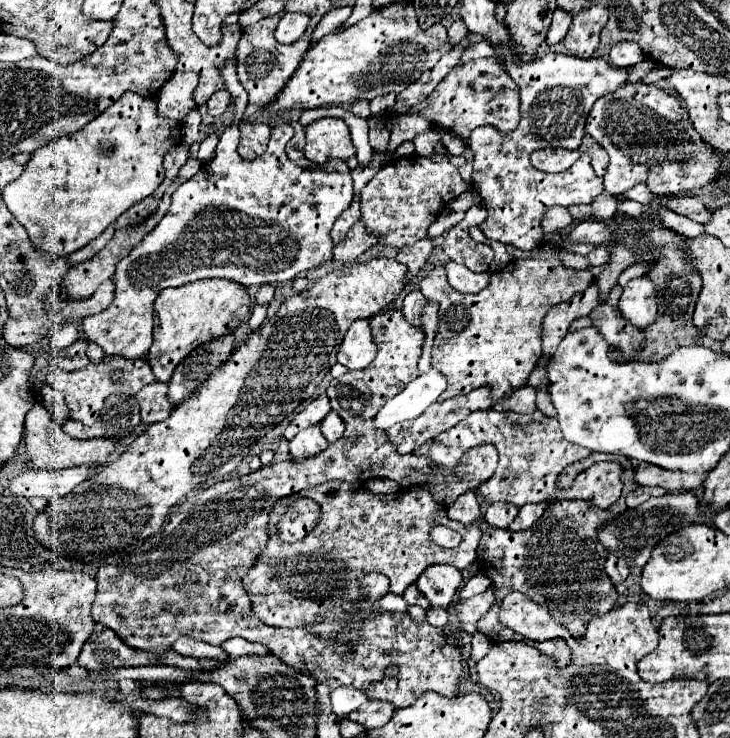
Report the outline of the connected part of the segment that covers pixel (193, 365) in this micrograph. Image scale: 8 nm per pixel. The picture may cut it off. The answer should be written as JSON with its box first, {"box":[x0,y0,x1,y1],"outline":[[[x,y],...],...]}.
{"box":[169,335,235,405],"outline":[[[225,335],[223,339],[215,339],[211,343],[205,343],[203,347],[195,349],[187,359],[183,359],[171,381],[169,381],[169,399],[173,405],[187,399],[209,375],[215,367],[223,365],[235,349],[235,337]]]}

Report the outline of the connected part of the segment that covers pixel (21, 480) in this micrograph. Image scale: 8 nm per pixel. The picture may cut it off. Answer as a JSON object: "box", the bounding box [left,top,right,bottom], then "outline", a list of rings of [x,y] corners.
{"box":[9,467,95,501],"outline":[[[69,467],[61,471],[25,471],[11,479],[9,489],[19,497],[45,497],[49,501],[71,493],[95,473],[91,467]]]}

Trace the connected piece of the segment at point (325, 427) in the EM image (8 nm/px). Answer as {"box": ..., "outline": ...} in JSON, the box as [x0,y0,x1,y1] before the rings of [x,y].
{"box":[319,411,345,443],"outline":[[[331,411],[331,413],[323,419],[323,423],[321,423],[319,427],[321,427],[321,433],[325,435],[325,439],[327,439],[329,443],[341,439],[341,437],[343,437],[343,431],[345,431],[345,423],[343,423],[343,419],[341,419],[335,411]]]}

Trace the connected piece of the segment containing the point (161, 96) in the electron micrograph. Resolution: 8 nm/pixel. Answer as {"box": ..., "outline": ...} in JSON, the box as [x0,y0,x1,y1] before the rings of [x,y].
{"box":[158,73,199,122],"outline":[[[175,73],[158,91],[158,113],[179,122],[197,107],[193,101],[193,89],[199,77],[195,73]]]}

